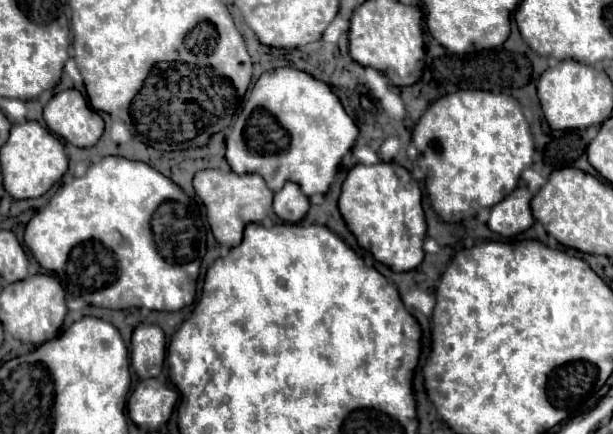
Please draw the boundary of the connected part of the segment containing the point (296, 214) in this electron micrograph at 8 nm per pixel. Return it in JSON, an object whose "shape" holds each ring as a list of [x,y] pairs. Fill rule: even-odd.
{"shape":[[[286,183],[274,193],[274,213],[286,223],[298,223],[308,213],[308,197],[296,183]]]}

